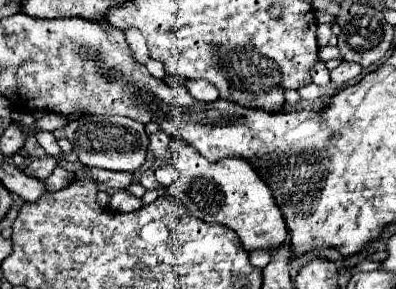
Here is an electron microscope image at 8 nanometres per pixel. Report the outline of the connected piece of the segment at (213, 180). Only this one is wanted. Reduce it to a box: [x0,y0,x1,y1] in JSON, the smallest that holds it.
[166,145,288,251]

